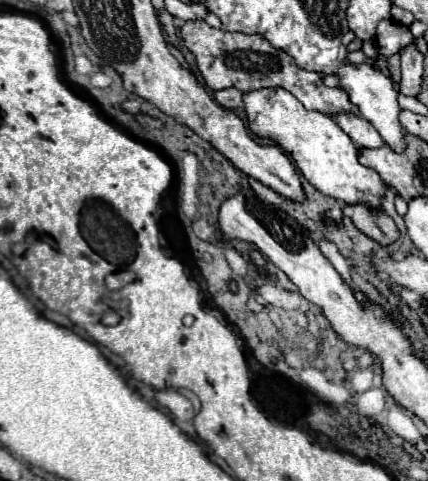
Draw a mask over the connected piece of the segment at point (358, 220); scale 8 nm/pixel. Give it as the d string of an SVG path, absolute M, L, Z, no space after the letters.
M356 203L356 205L344 205L342 211L356 223L360 231L364 231L368 237L372 237L382 245L394 243L400 235L394 221L382 209L372 209L368 205Z

